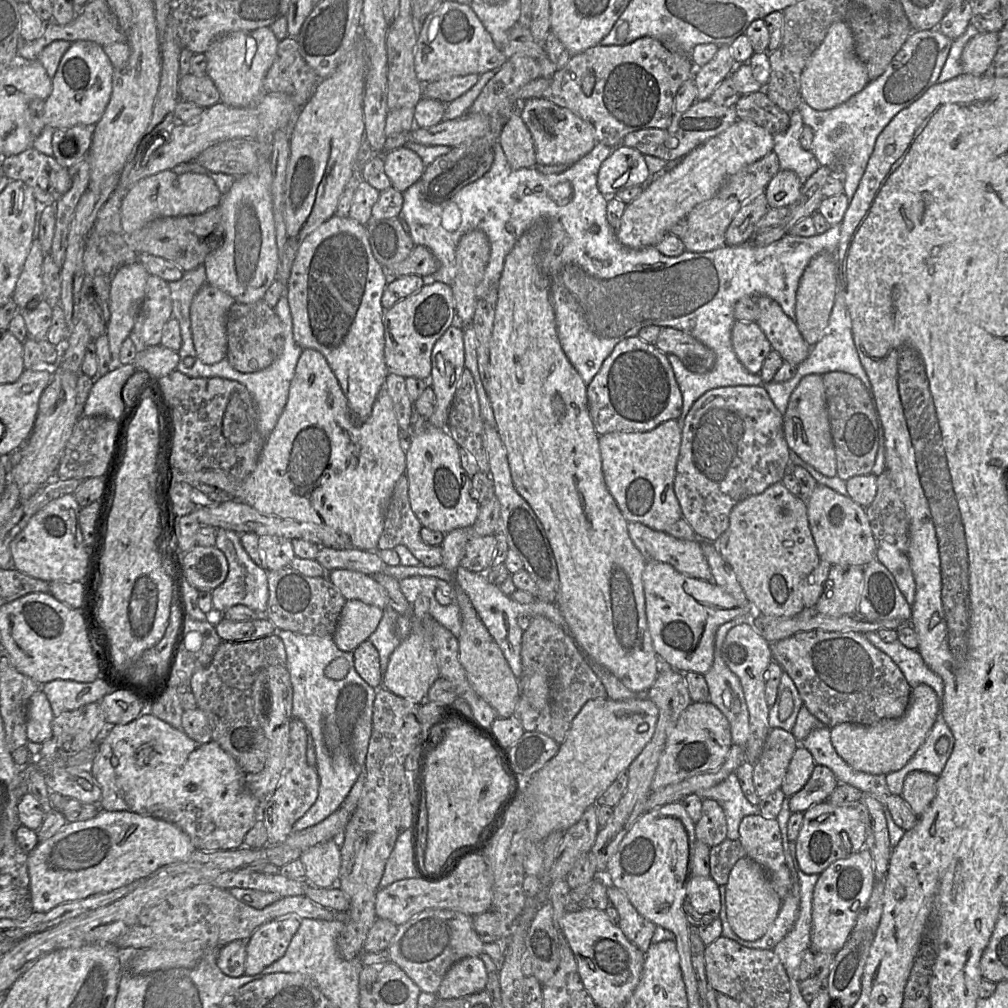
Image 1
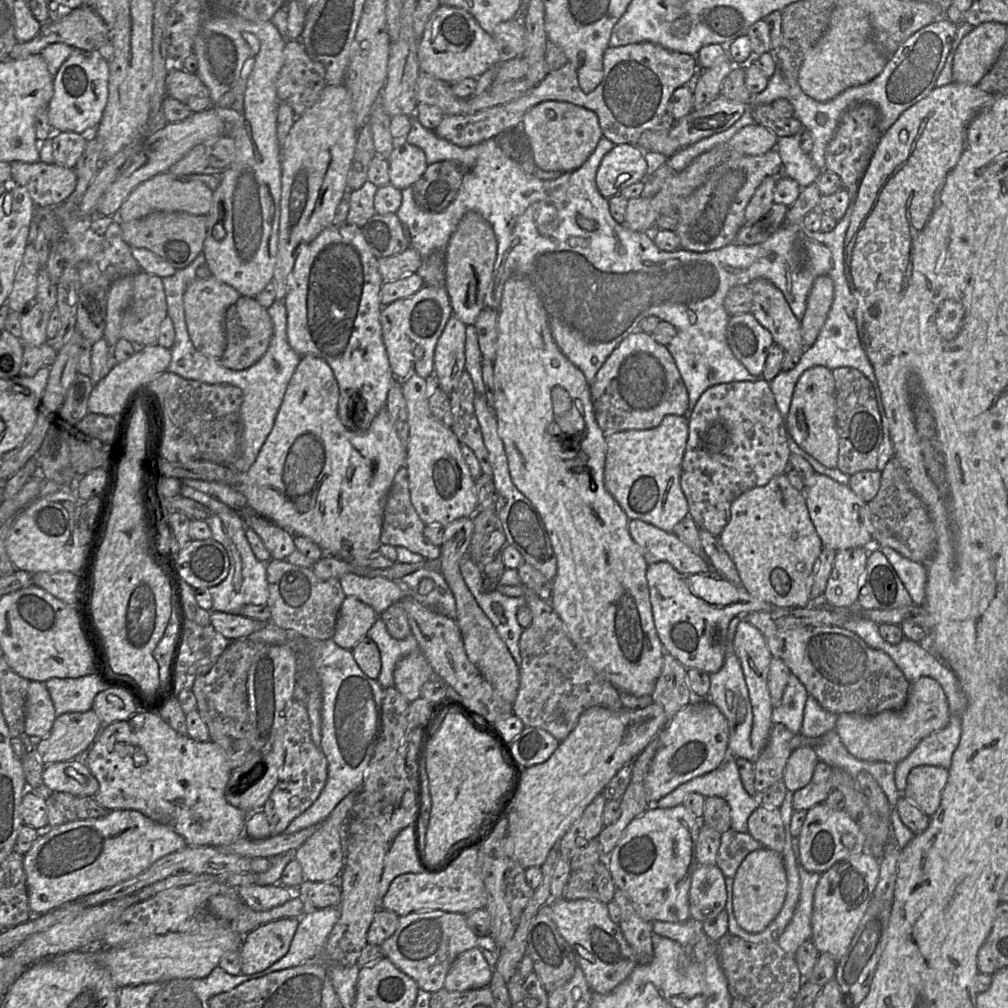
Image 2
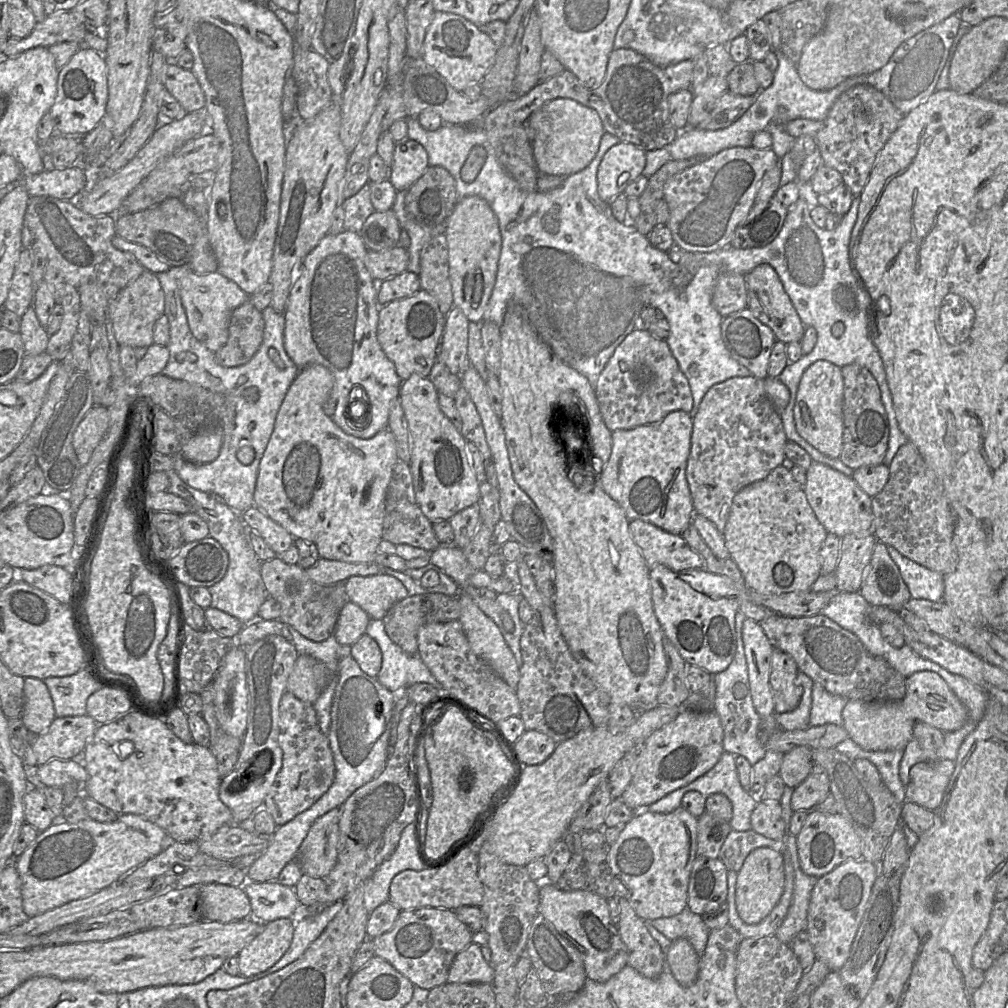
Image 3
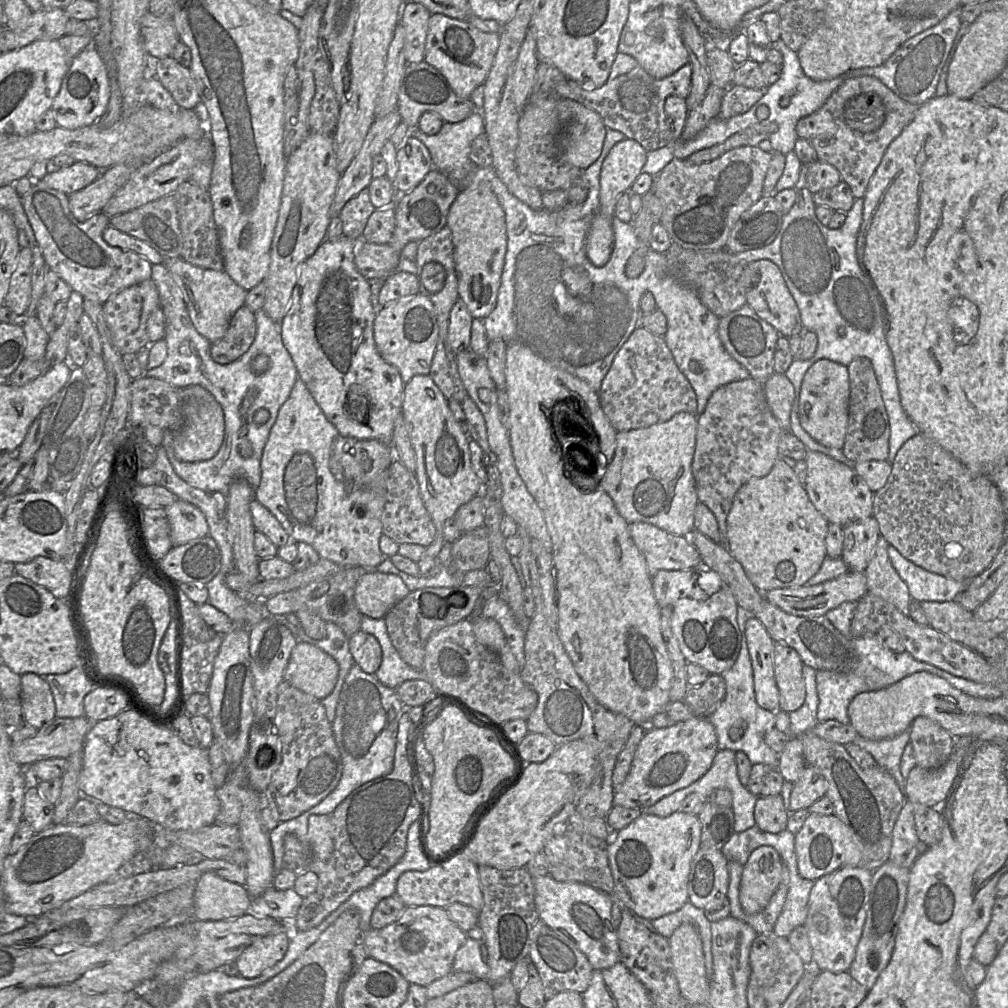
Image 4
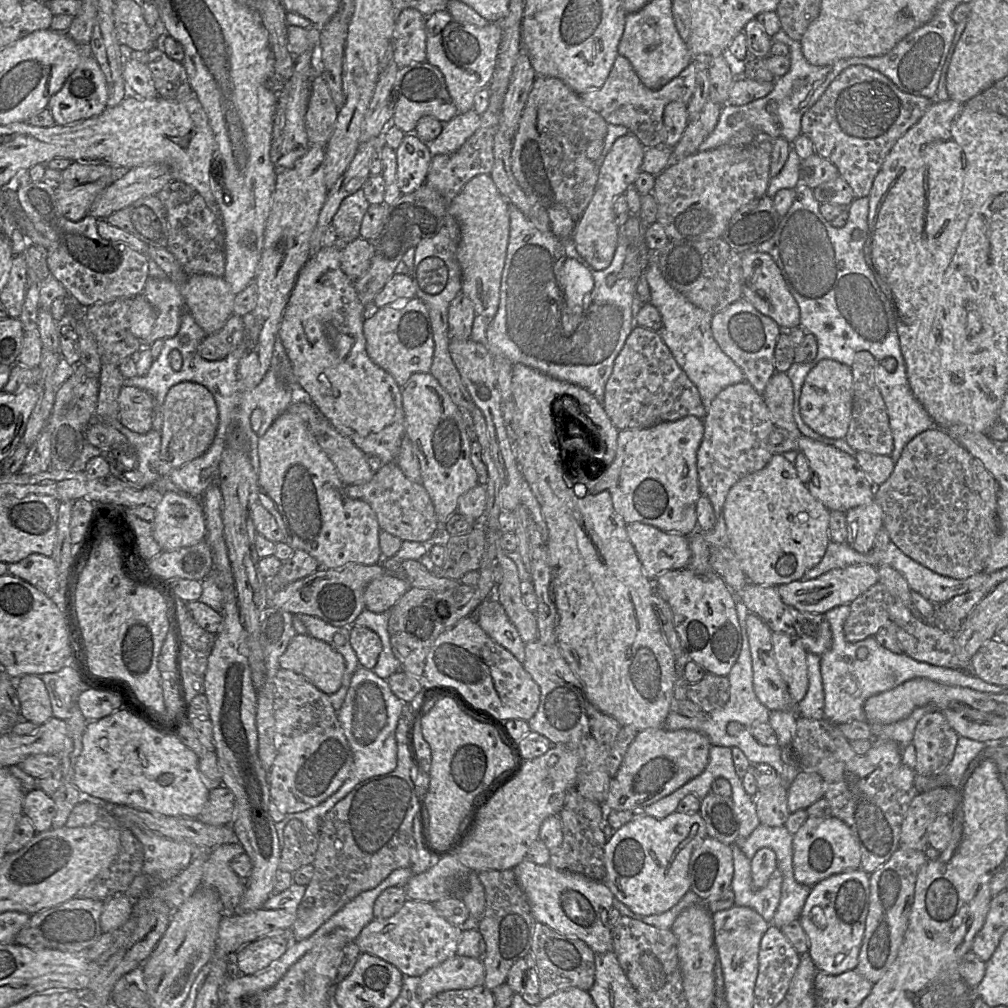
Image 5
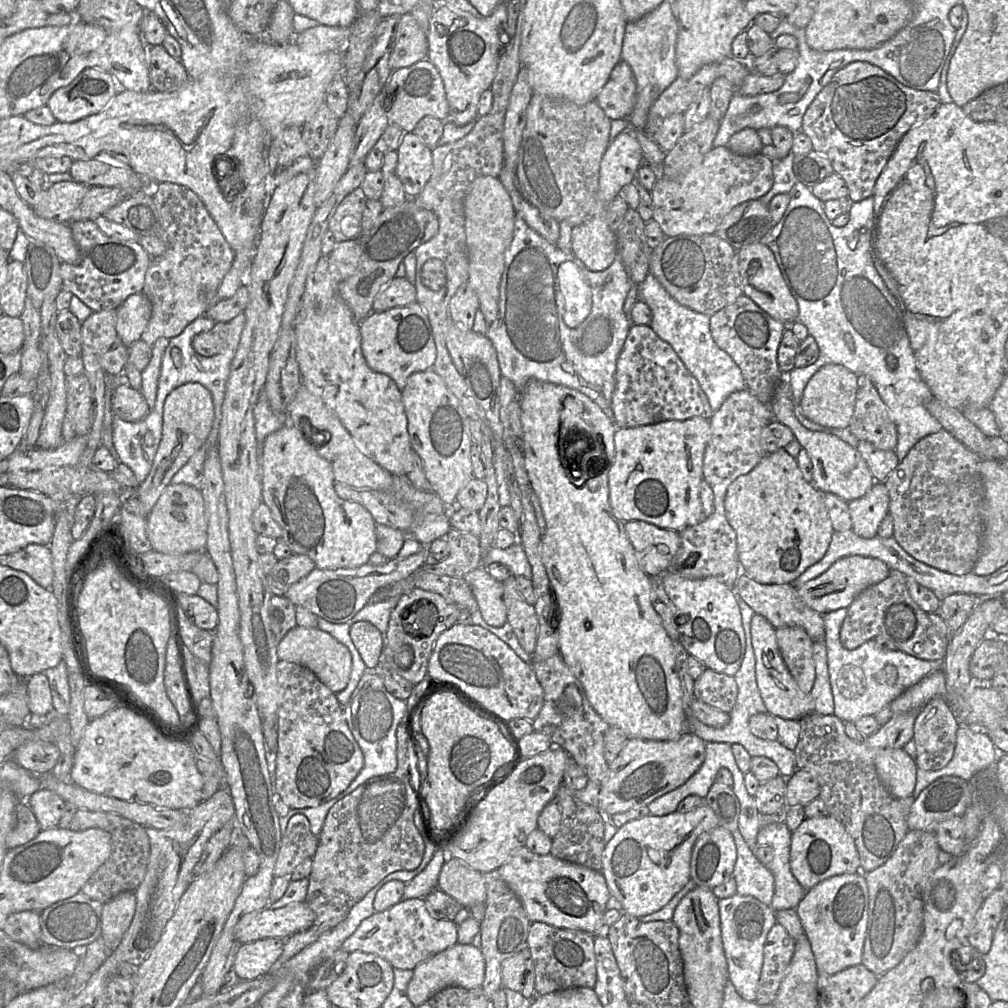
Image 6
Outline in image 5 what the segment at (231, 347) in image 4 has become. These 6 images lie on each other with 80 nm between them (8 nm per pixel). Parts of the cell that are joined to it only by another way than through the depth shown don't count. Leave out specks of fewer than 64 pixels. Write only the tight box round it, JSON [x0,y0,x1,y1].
[198,314,245,361]

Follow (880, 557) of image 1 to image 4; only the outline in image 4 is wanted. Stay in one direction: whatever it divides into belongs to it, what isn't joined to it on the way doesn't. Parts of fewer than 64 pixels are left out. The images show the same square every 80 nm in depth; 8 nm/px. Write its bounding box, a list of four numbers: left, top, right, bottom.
[888,544,966,601]

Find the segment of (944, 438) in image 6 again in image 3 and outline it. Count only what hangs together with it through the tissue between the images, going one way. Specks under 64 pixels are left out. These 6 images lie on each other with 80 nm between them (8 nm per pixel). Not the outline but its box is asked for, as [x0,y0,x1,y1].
[871,442,958,575]

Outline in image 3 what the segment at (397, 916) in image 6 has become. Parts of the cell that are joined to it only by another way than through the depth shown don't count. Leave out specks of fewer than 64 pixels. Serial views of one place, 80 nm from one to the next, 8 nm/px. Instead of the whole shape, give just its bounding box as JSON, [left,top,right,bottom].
[371,907,472,991]

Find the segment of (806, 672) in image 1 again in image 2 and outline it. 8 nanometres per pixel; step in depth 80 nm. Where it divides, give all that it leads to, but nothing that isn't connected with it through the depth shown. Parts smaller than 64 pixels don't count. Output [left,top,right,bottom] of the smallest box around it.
[767,625,910,716]

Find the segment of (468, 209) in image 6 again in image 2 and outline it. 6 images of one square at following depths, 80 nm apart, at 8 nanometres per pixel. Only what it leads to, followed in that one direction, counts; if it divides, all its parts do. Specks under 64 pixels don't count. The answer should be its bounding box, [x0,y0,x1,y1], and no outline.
[445,212,497,325]

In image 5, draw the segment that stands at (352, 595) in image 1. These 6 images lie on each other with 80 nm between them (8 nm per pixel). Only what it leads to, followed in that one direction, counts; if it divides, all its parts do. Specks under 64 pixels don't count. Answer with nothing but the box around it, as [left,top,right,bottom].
[364,576,409,613]

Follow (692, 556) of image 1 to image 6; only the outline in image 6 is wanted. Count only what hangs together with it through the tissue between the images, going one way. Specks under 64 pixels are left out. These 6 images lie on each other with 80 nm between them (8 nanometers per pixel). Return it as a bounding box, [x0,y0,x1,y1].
[624,520,679,577]

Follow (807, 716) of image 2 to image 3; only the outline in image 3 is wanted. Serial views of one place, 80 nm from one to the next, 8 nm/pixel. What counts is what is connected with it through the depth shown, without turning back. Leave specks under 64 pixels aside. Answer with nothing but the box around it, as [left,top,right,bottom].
[809,683,848,726]

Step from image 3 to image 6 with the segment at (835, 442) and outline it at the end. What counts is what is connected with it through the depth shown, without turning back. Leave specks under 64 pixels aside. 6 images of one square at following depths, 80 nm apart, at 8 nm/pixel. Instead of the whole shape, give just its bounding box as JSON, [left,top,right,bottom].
[799,364,858,429]

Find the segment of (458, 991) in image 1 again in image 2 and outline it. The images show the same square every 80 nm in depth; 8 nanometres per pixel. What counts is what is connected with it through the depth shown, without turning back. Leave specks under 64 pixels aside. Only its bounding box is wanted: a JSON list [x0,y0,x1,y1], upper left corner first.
[443,948,493,992]

